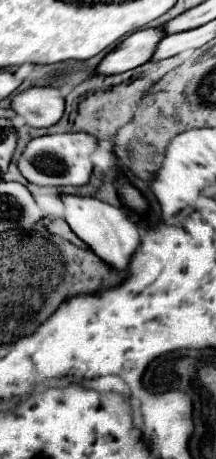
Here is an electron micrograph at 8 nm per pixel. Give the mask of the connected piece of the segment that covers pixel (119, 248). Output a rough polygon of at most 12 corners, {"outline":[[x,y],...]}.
{"outline":[[62,197],[76,235],[118,271],[140,245],[138,227],[90,197]]}

